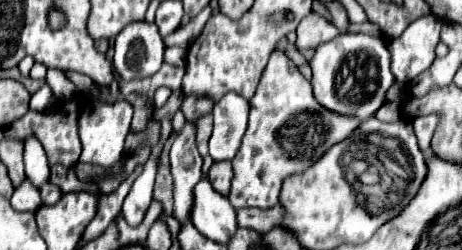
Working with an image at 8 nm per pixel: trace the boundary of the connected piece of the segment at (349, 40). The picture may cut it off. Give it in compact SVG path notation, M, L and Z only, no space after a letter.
M340 34L320 44L310 60L314 98L336 114L354 116L358 120L370 118L386 100L388 88L394 84L390 72L390 52L386 52L386 38L382 34Z

